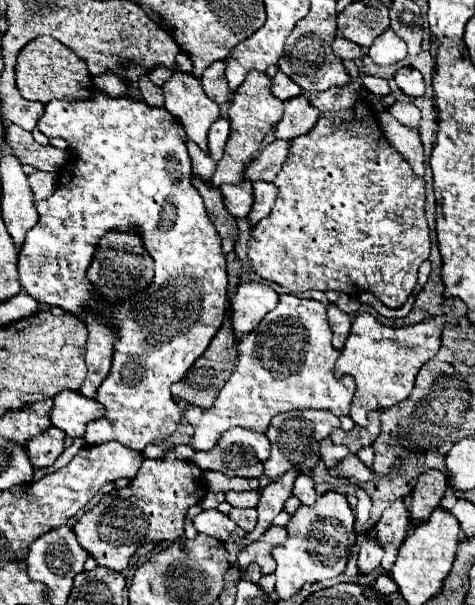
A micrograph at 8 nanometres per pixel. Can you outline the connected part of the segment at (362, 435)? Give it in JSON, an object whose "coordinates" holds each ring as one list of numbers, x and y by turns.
{"coordinates":[[371,412,371,414,369,414,369,426,365,426,365,428,355,426,355,428,349,430,349,432,345,432,345,430,341,430,341,428,333,428,331,440,333,440,335,444,345,444,353,454,357,454,359,448,369,446,369,444,375,442,375,438,377,438,377,434,379,434,379,428,381,428,379,416,377,416,377,412]]}

